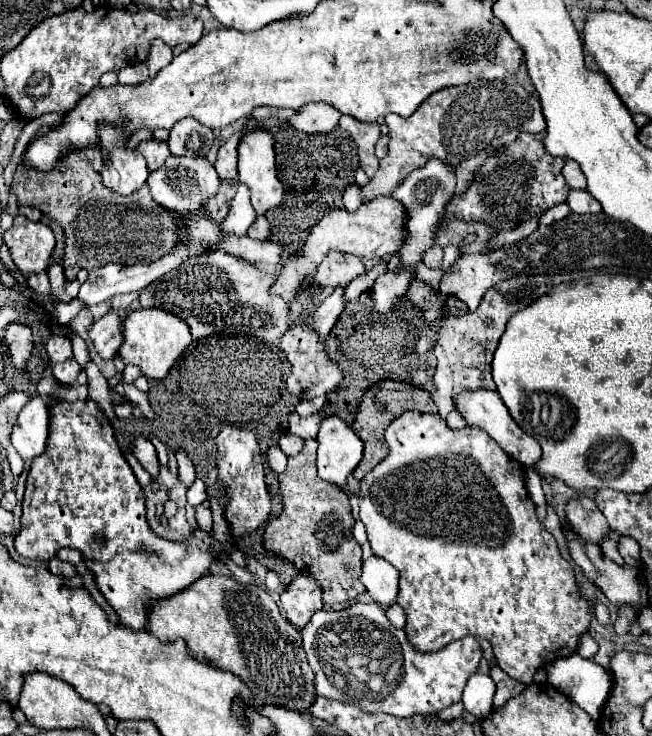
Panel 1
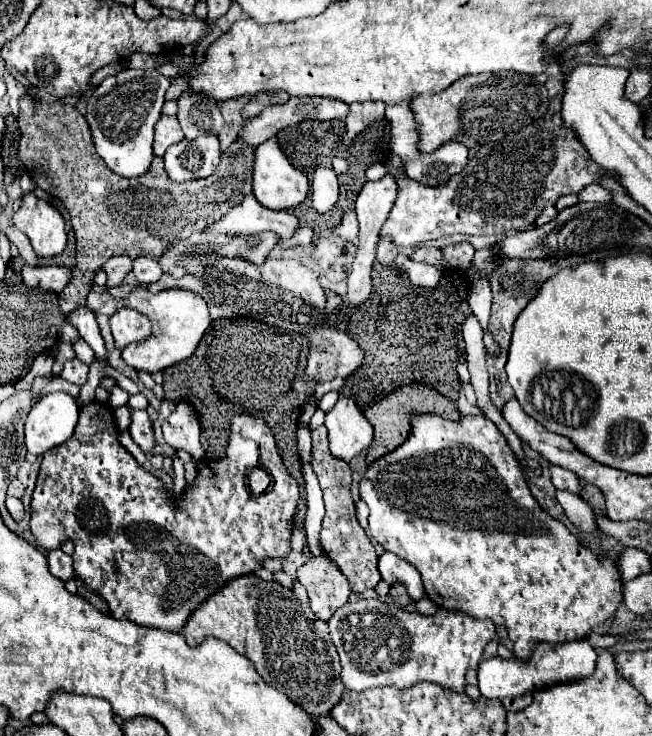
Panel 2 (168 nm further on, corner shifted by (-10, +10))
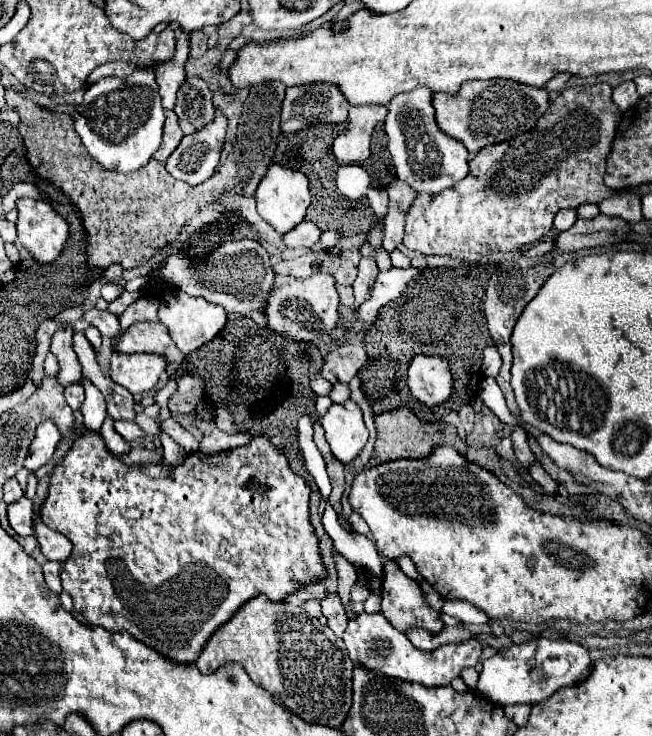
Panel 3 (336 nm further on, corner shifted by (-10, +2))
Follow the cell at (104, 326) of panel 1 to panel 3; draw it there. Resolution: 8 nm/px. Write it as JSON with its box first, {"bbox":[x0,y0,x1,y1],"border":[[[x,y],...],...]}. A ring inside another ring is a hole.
{"bbox":[116,321,186,365],"border":[[[150,321],[132,323],[118,339],[116,349],[118,353],[162,355],[166,363],[174,365],[182,365],[186,361],[186,355],[174,345],[168,329],[162,323],[150,323]]]}

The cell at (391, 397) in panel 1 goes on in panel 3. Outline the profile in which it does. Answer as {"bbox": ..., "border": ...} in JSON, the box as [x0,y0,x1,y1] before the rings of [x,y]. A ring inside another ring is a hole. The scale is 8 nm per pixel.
{"bbox":[370,407,466,467],"border":[[[406,407],[382,413],[376,417],[376,429],[378,429],[378,439],[374,445],[374,455],[370,459],[370,467],[376,467],[386,461],[396,461],[396,459],[422,459],[430,457],[432,451],[438,445],[448,445],[454,447],[462,457],[466,457],[466,443],[458,437],[456,429],[452,425],[442,425],[442,423],[422,423],[412,411]]]}

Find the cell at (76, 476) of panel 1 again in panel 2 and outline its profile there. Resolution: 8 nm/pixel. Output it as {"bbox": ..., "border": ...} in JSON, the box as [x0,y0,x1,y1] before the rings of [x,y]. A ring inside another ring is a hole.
{"bbox":[30,403,300,631],"border":[[[88,403],[82,407],[84,411],[88,409],[94,409],[96,415],[80,415],[78,419],[78,425],[74,429],[74,437],[70,437],[70,441],[64,441],[62,445],[56,445],[54,449],[50,449],[44,459],[42,459],[42,465],[40,465],[40,473],[38,473],[38,481],[36,481],[36,489],[32,493],[32,517],[30,517],[30,529],[32,529],[32,535],[36,537],[36,541],[52,551],[56,547],[60,547],[66,539],[74,541],[74,571],[76,575],[88,585],[88,589],[100,593],[108,605],[110,605],[110,611],[116,619],[128,619],[132,623],[138,623],[142,627],[158,627],[158,629],[164,629],[164,631],[180,631],[182,625],[186,623],[186,617],[192,613],[194,607],[198,607],[206,597],[210,597],[218,587],[222,587],[226,581],[234,579],[234,577],[240,577],[240,575],[250,575],[252,571],[260,569],[260,563],[264,557],[284,557],[288,553],[288,539],[292,535],[292,515],[296,511],[296,505],[298,505],[298,497],[300,497],[300,491],[298,491],[298,483],[288,475],[280,455],[278,455],[278,449],[276,449],[276,441],[274,441],[274,435],[270,431],[270,427],[262,421],[261,418],[255,415],[248,415],[245,413],[238,414],[230,421],[230,435],[228,445],[226,448],[226,455],[224,459],[220,461],[208,461],[204,459],[204,463],[200,465],[200,471],[196,475],[196,481],[192,485],[186,485],[184,489],[184,495],[180,495],[178,499],[174,499],[174,503],[170,501],[168,493],[166,493],[166,485],[156,479],[152,473],[148,473],[144,467],[140,467],[136,463],[136,459],[120,445],[118,441],[118,427],[116,427],[116,421],[114,421],[114,415],[112,415],[112,409],[108,403]],[[252,469],[264,469],[266,473],[270,473],[272,481],[268,485],[268,489],[258,495],[250,489],[248,485],[248,473]],[[130,553],[134,553],[142,565],[132,565],[128,561]]]}

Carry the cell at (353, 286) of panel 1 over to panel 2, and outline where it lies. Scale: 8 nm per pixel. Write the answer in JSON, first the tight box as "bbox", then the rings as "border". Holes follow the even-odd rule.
{"bbox":[376,239,398,267],"border":[[[382,239],[382,241],[378,243],[378,249],[376,249],[376,261],[378,261],[382,267],[394,265],[396,255],[398,255],[398,247],[396,247],[390,239]]]}

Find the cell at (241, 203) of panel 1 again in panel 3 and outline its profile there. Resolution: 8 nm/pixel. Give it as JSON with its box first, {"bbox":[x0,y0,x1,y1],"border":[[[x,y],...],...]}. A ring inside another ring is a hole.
{"bbox":[284,221,322,247],"border":[[[304,221],[302,225],[298,225],[298,229],[292,229],[290,233],[286,233],[284,237],[284,243],[288,247],[314,247],[320,239],[322,231],[310,223],[310,221]]]}

